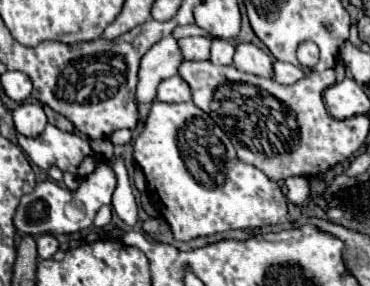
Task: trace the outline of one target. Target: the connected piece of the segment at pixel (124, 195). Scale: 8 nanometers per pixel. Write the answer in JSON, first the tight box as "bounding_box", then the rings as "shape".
{"bounding_box":[112,156,138,226],"shape":[[[122,156],[116,158],[114,172],[116,172],[116,178],[118,178],[118,186],[116,186],[114,196],[112,196],[112,208],[124,224],[134,226],[136,220],[138,220],[138,208],[136,208],[136,200],[134,200],[134,194],[132,194],[132,184],[130,184],[128,170],[126,170],[126,164],[124,164]]]}

